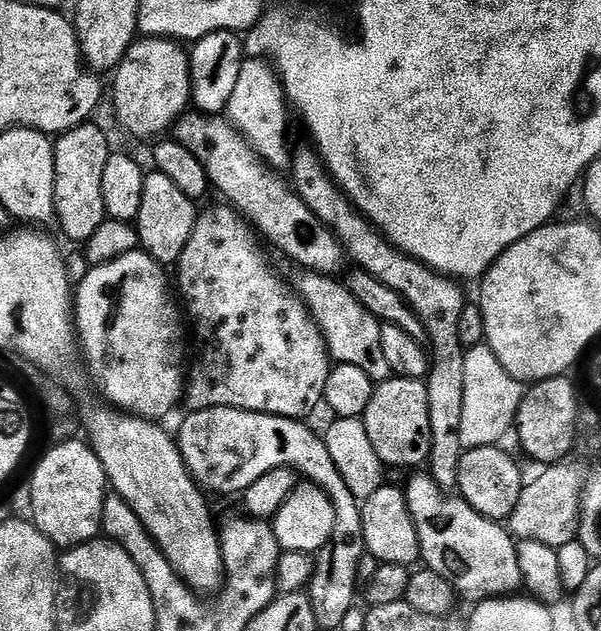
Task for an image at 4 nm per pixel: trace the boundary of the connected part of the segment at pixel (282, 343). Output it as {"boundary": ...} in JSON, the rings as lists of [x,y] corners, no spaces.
{"boundary":[[[231,208],[228,209],[199,214],[194,235],[190,235],[190,243],[178,262],[178,293],[182,301],[184,296],[183,304],[191,328],[192,325],[196,328],[196,337],[201,341],[200,362],[193,369],[191,366],[186,377],[187,408],[195,411],[230,407],[265,413],[271,417],[308,419],[316,408],[321,408],[326,379],[334,368],[334,362],[328,355],[328,344],[324,342],[318,326],[312,322],[304,303],[292,298],[272,278],[251,237],[244,231],[245,224]]]}

